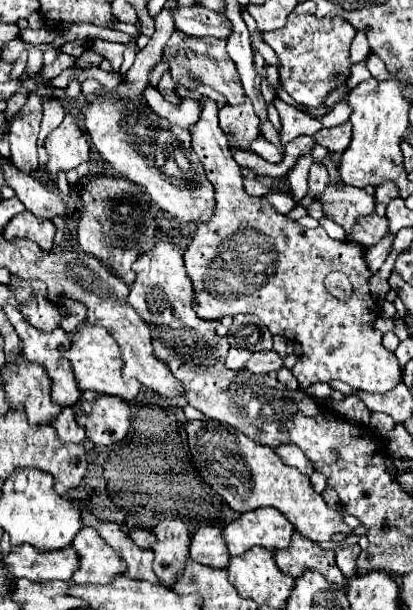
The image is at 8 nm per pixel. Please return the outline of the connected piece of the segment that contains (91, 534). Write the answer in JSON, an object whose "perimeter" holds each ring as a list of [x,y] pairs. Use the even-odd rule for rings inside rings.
{"perimeter":[[[83,526],[73,540],[73,548],[77,550],[81,560],[81,568],[73,576],[75,584],[109,584],[117,574],[125,572],[125,560],[107,542],[103,542],[103,538],[93,528]]]}

